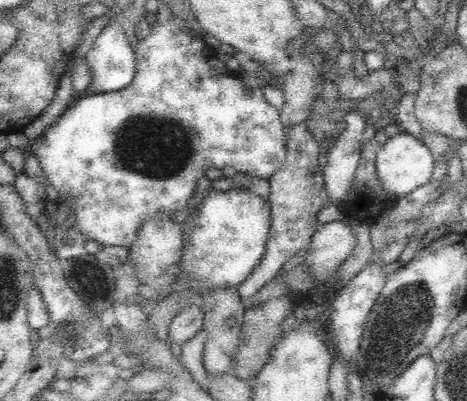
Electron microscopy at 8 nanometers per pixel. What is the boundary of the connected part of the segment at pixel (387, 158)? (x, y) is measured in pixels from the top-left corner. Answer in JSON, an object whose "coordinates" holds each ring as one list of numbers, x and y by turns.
{"coordinates":[[400,132,399,135,388,139,377,152,375,165,381,186,390,196,395,196,395,199,411,193,416,187,431,180,436,158,422,140,418,135]]}

